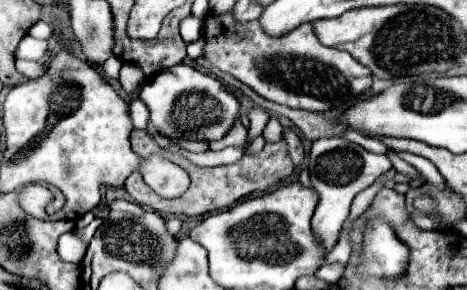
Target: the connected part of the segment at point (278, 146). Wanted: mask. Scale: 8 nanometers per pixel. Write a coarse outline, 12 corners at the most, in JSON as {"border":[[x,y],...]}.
{"border":[[285,139],[221,167],[163,149],[191,177],[177,199],[135,171],[125,189],[157,213],[203,215],[267,191],[293,173]]}

